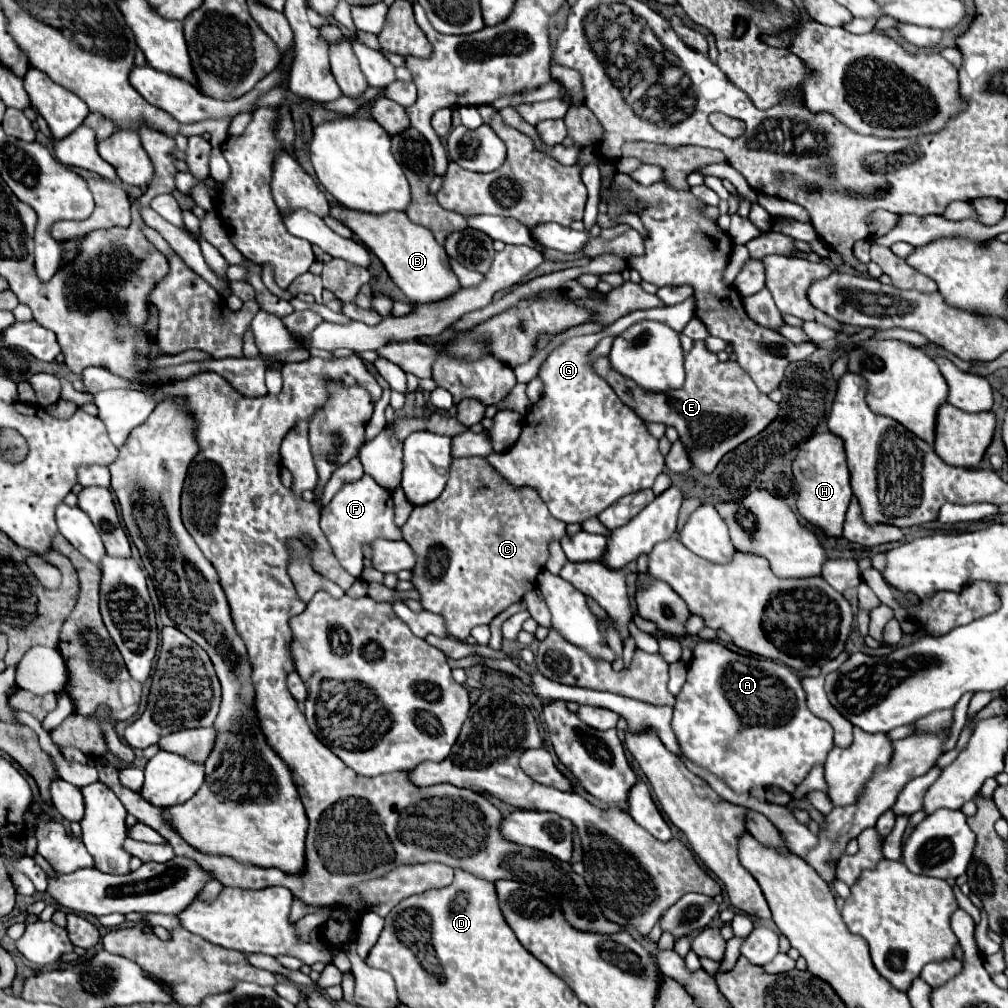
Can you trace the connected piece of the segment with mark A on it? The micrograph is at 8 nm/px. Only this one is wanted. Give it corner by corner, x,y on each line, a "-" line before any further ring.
701,641
693,649
687,681
673,711
673,731
683,755
723,779
735,793
749,793
755,785
775,785
793,793
811,767
825,763
827,753
833,749
833,729
807,709
801,679
793,669
771,659
733,653
717,641

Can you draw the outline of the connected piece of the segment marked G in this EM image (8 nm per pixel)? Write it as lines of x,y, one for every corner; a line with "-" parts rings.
689,297
681,305
635,311
601,332
569,337
557,345
539,369
543,395
529,411
517,443
505,453
491,453
485,457
487,463
509,481
509,485
533,487
551,515
563,523
581,523
599,515
617,499
653,487
655,477
665,469
659,443
647,431
645,421
595,373
589,353
604,337
621,335
643,319
661,321
681,333
693,317
693,307
695,299

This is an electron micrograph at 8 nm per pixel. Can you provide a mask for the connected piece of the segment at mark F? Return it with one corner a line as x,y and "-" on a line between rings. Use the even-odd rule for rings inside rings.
363,475
359,481
343,485
331,503
321,511
321,529
329,539
335,557
341,567
358,578
363,570
363,545
371,545
375,539
401,539
401,529
393,523
393,499
391,493
375,483
373,477

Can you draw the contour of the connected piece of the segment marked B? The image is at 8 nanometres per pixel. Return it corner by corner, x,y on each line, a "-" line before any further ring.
337,205
331,207
331,217
347,225
359,241
381,259
393,283
409,297
411,303
431,303
459,291
459,281
449,267
445,249
433,239
433,233
409,221
405,213
389,211
389,215
361,215
361,211
349,211
347,207

